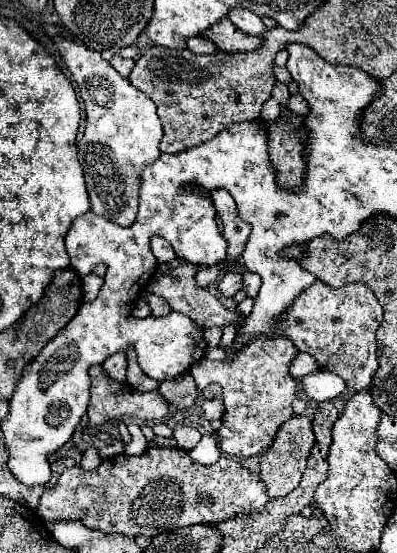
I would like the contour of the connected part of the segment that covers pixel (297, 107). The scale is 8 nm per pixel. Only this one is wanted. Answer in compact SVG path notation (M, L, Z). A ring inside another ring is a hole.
M291 94L287 108L289 108L293 114L301 116L301 118L305 118L305 116L309 114L309 108L307 108L307 104L305 104L305 100L303 100L301 94Z

